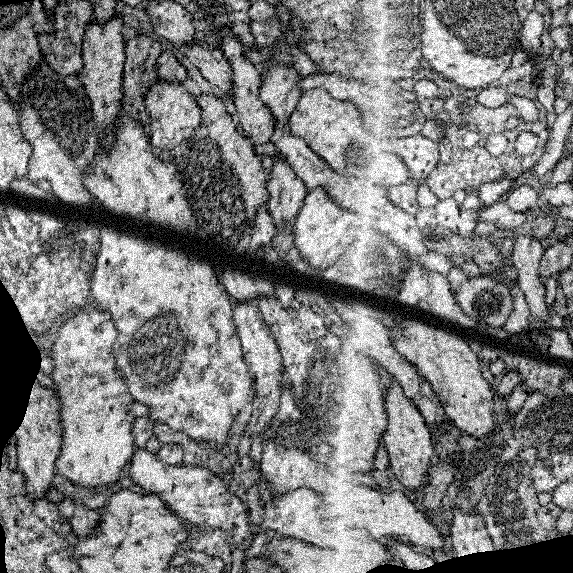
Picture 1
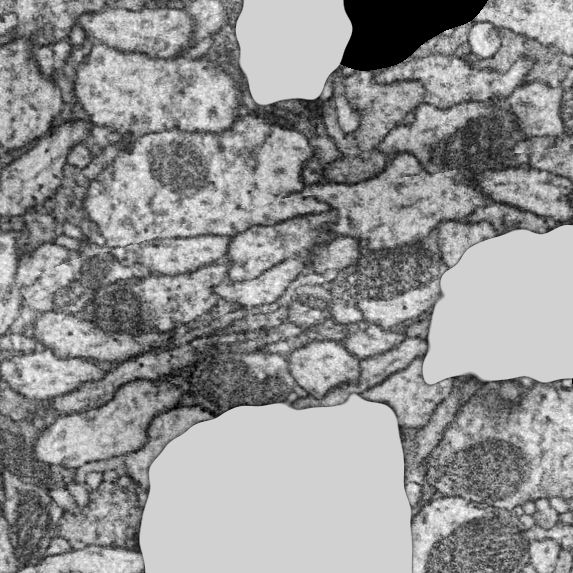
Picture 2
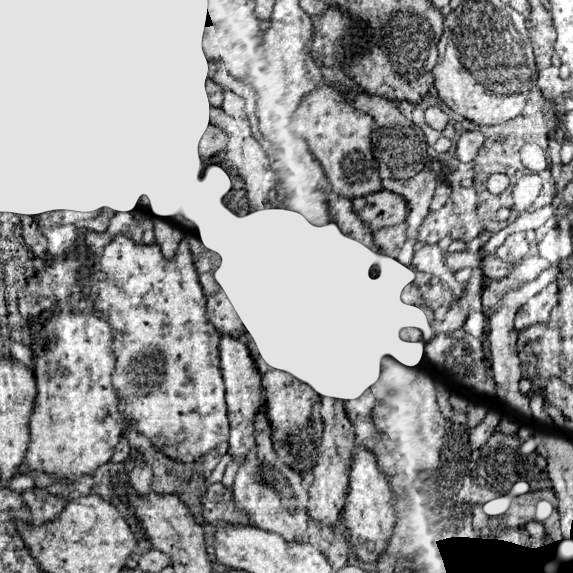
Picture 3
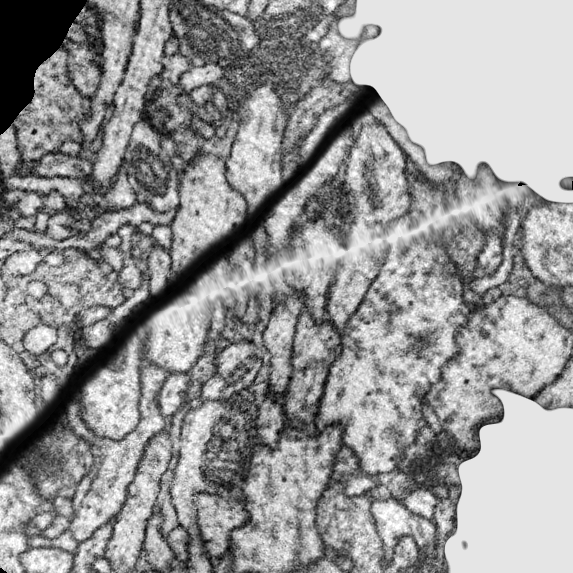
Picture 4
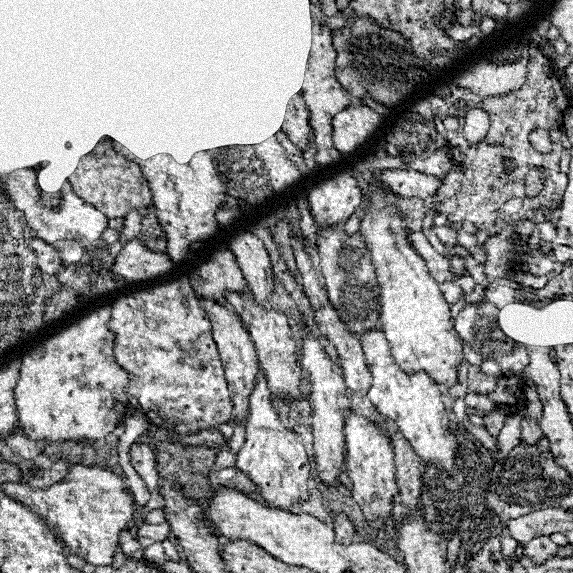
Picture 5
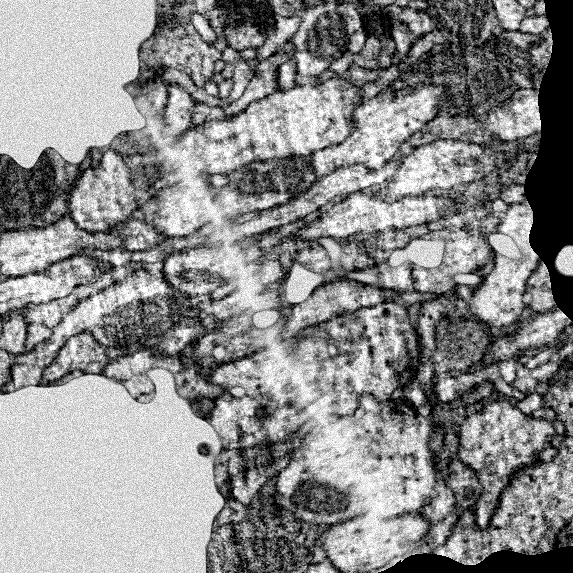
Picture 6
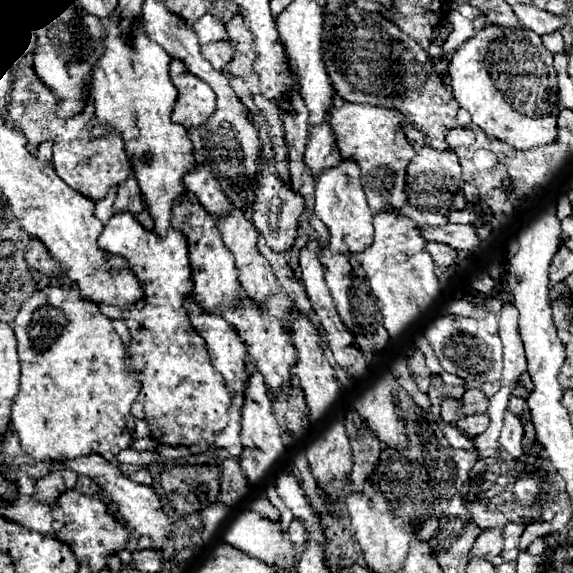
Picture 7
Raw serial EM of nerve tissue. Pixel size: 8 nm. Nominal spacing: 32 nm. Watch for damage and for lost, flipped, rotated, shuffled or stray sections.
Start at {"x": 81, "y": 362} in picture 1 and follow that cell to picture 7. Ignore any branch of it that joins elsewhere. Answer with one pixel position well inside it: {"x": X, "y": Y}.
{"x": 76, "y": 396}

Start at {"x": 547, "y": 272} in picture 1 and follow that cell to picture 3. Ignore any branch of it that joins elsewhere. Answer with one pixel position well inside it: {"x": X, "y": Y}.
{"x": 539, "y": 309}

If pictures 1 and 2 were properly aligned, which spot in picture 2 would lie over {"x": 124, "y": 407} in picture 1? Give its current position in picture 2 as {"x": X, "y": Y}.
{"x": 136, "y": 122}

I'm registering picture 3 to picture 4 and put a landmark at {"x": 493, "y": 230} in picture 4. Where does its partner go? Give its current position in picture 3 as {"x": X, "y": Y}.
{"x": 152, "y": 505}

